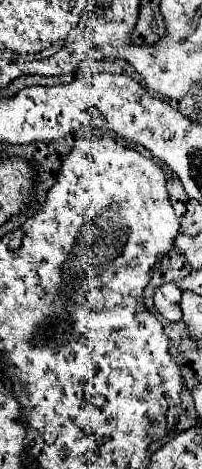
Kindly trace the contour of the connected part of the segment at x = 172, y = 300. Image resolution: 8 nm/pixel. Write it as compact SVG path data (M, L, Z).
M163 283L155 291L155 309L167 321L181 321L181 289L175 283Z

